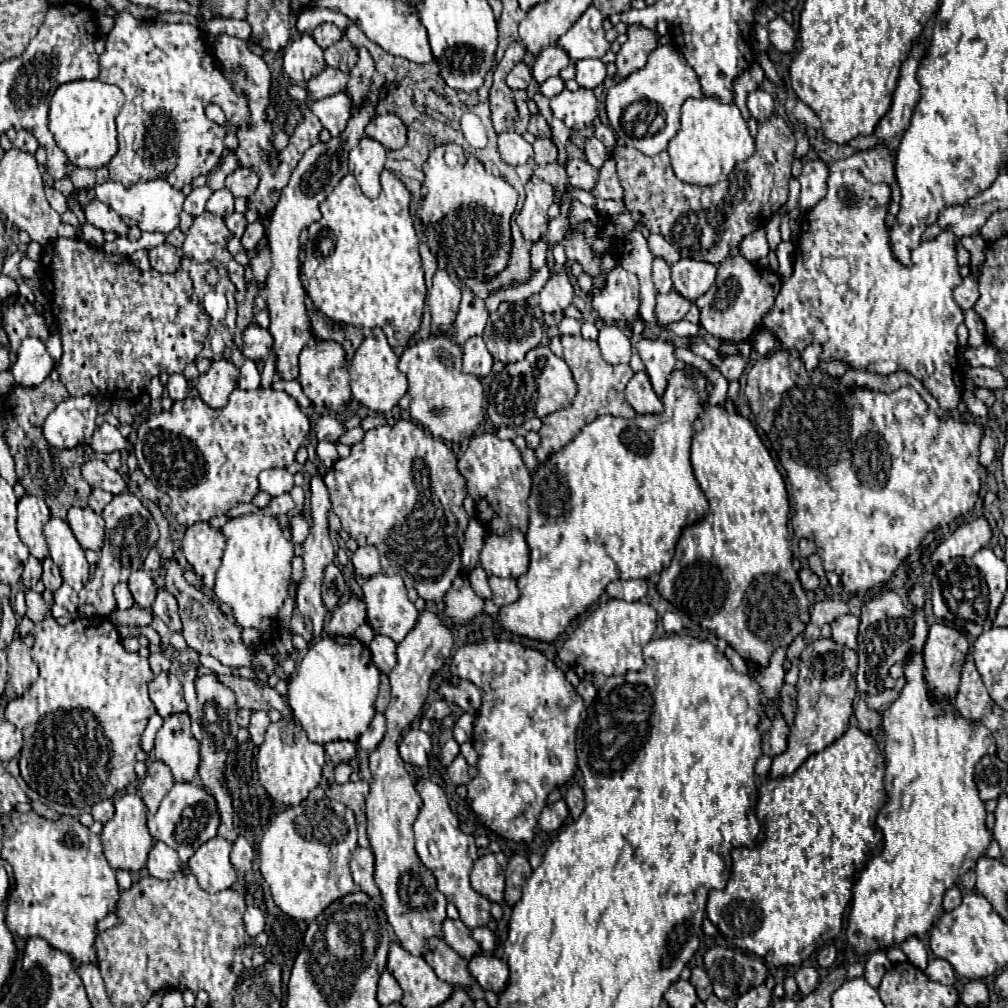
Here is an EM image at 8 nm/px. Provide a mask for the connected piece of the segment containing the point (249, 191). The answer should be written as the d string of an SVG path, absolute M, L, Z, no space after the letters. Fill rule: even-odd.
M239 167L235 173L231 173L227 179L225 179L225 187L233 193L233 197L251 197L255 193L259 185L259 177L247 169L247 167Z

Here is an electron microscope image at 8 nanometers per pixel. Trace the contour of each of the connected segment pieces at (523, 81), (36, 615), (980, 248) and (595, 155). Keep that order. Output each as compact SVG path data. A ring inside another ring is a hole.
M519 63L513 67L513 71L507 75L507 85L511 89L527 89L529 83L531 83L531 69L525 65L525 63Z
M27 591L27 613L25 613L33 623L39 623L45 619L47 615L47 605L43 601L43 597L35 591Z
M969 235L969 237L963 237L961 239L961 245L965 249L969 249L971 253L971 275L973 277L979 277L981 275L981 265L985 261L985 241L981 239L981 235Z
M591 137L587 143L585 143L585 157L587 157L587 163L591 163L595 169L601 169L601 165L609 159L609 153L605 149L605 145Z

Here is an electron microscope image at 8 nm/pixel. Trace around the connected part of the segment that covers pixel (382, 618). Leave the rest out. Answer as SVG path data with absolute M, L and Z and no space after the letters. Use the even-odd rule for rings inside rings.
M377 573L373 577L369 577L363 583L363 597L361 601L367 607L367 623L385 637L391 637L395 643L403 641L405 635L415 627L419 611L415 609L415 605L409 601L407 597L407 589L403 583L401 575L385 575L385 573Z

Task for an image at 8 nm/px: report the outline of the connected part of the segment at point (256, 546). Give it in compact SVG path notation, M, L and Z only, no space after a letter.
M281 495L279 499L271 499L267 507L257 509L255 513L239 515L229 519L223 525L223 535L227 537L223 565L217 571L215 581L215 597L233 607L233 615L237 625L255 627L263 631L263 641L273 641L275 631L275 615L287 597L287 587L291 581L291 559L293 545L283 537L277 515L285 515L293 509L291 495Z

